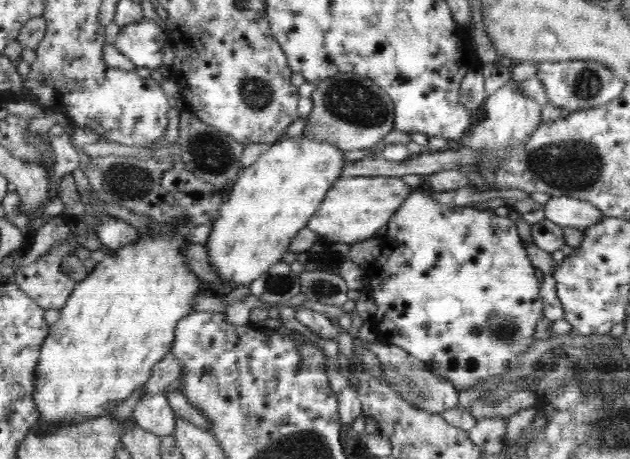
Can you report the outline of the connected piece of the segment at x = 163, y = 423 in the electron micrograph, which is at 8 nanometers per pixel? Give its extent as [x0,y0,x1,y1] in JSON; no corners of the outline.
[131,393,176,437]

